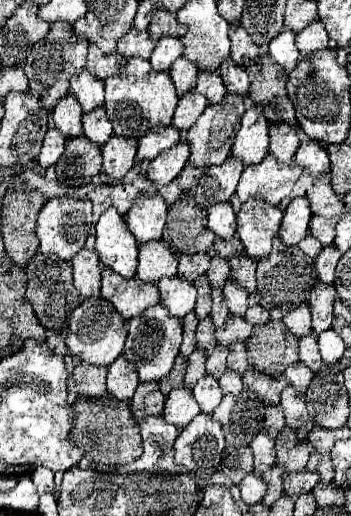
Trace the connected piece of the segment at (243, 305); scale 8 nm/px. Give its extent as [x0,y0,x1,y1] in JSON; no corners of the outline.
[224,278,248,316]

